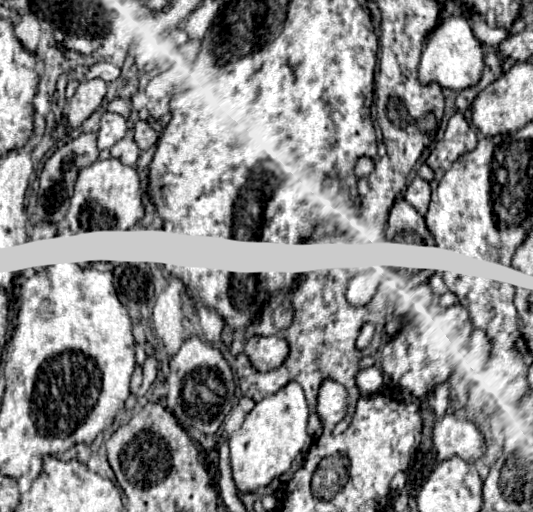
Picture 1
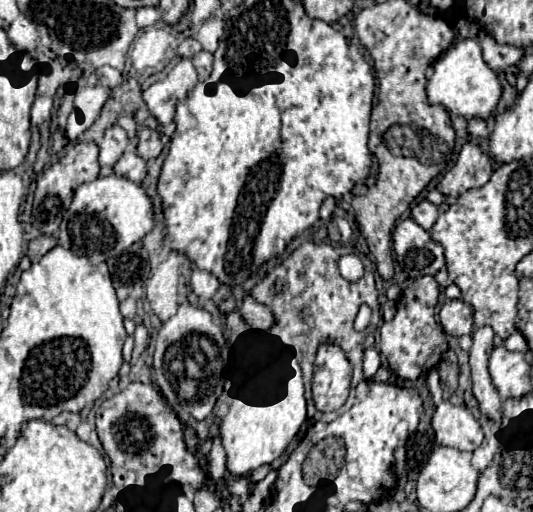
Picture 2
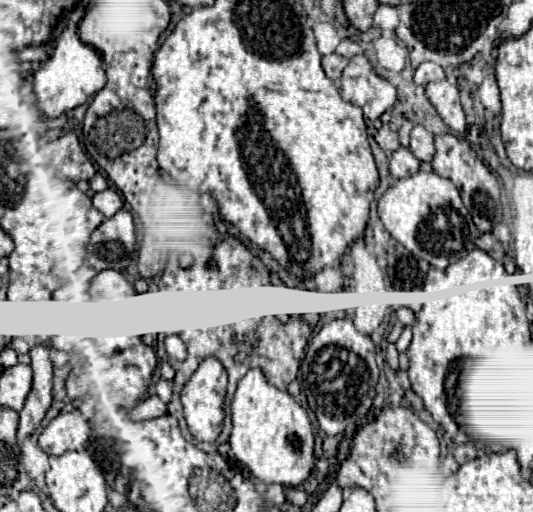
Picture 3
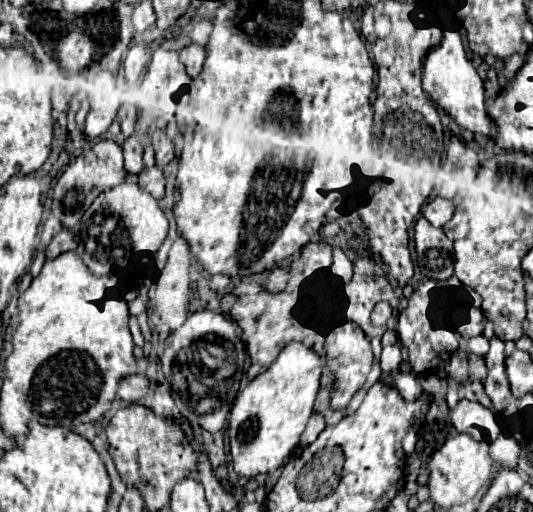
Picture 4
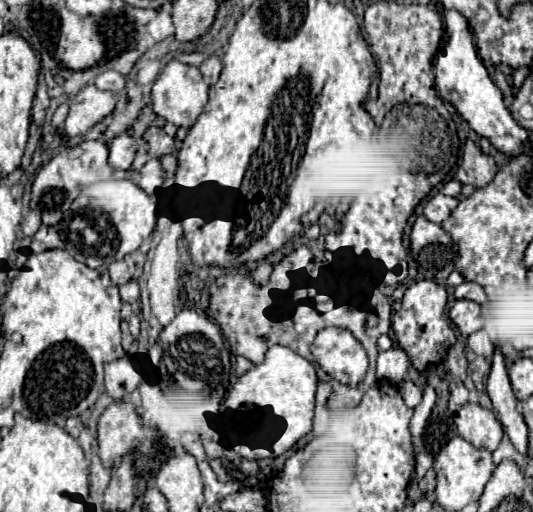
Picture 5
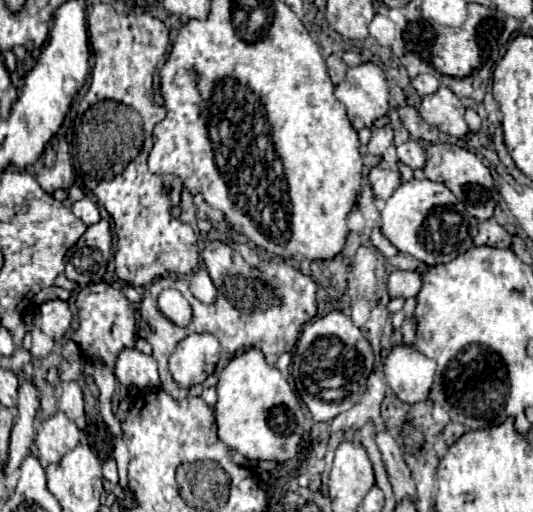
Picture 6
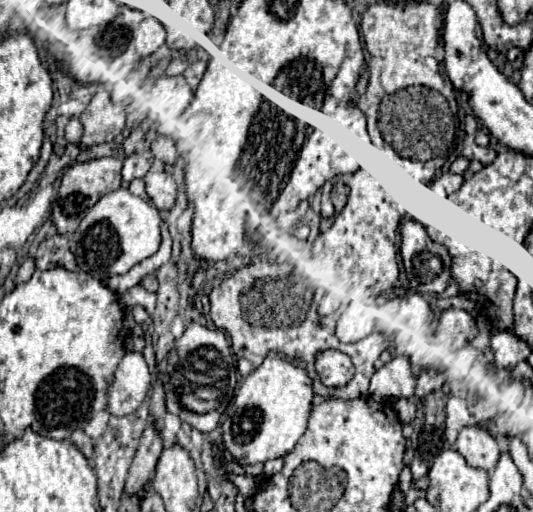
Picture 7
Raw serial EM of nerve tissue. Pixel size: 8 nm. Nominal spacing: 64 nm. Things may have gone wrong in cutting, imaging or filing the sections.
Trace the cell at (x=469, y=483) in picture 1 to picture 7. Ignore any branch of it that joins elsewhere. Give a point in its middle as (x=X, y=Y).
(x=455, y=488)

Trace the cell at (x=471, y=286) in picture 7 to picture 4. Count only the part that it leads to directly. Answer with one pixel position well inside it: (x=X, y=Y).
(x=498, y=225)

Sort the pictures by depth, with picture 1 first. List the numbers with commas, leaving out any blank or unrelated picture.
1, 2, 3, 4, 5, 6, 7

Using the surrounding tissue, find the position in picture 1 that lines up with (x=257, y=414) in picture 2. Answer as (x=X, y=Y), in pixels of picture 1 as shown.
(x=263, y=432)

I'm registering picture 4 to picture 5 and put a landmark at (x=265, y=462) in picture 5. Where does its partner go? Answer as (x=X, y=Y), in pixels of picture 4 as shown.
(x=260, y=476)

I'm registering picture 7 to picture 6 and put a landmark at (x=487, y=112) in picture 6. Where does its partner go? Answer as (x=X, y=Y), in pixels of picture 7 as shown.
(x=55, y=120)

